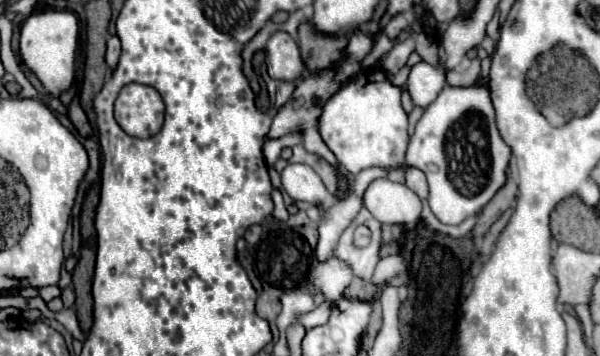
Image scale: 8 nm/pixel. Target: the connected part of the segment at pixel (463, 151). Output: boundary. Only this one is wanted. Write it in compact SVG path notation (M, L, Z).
M488 56L481 65L483 87L445 87L425 109L409 141L403 169L417 167L427 175L429 205L441 223L457 225L465 217L477 215L479 209L485 207L505 183L505 169L509 165L511 149L505 141L501 141L495 125L495 109L487 89L487 71L490 67L491 57Z

